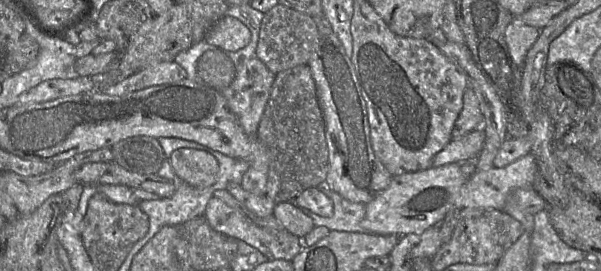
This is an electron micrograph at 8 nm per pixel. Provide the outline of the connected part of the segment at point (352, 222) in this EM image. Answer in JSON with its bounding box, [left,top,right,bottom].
[303,185,366,232]

